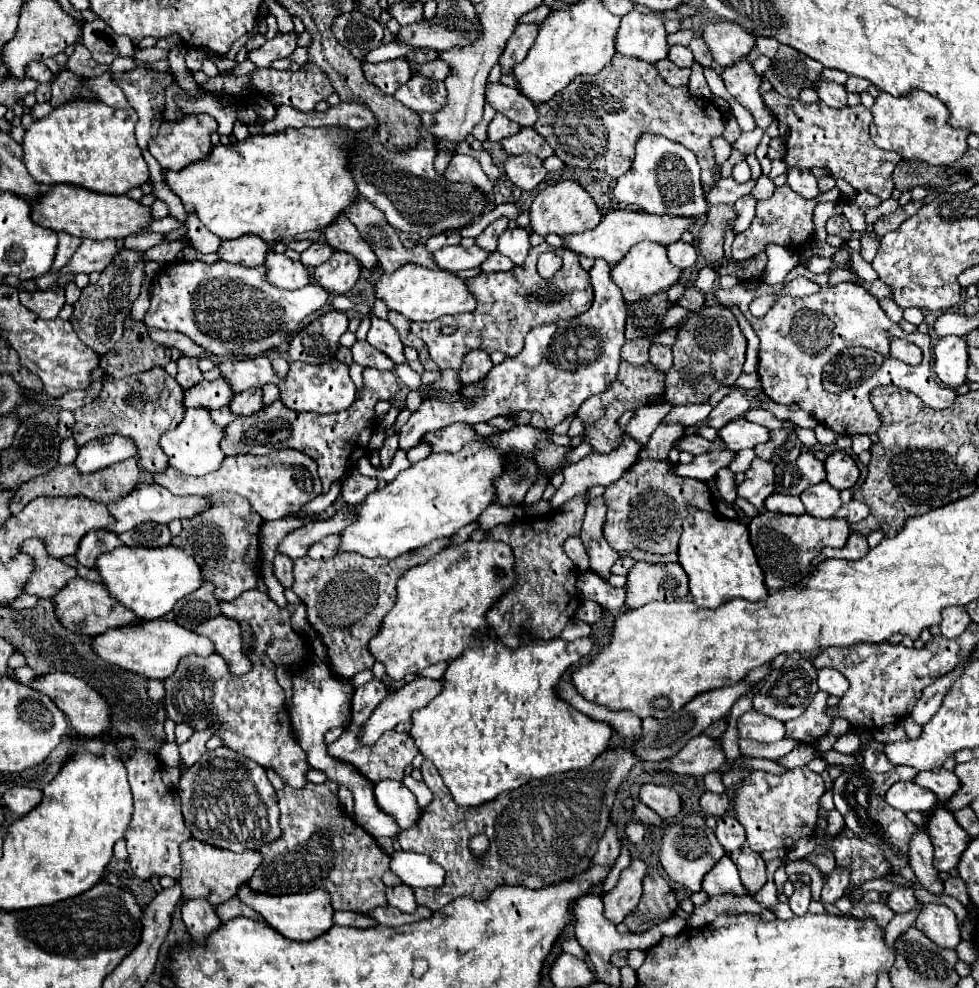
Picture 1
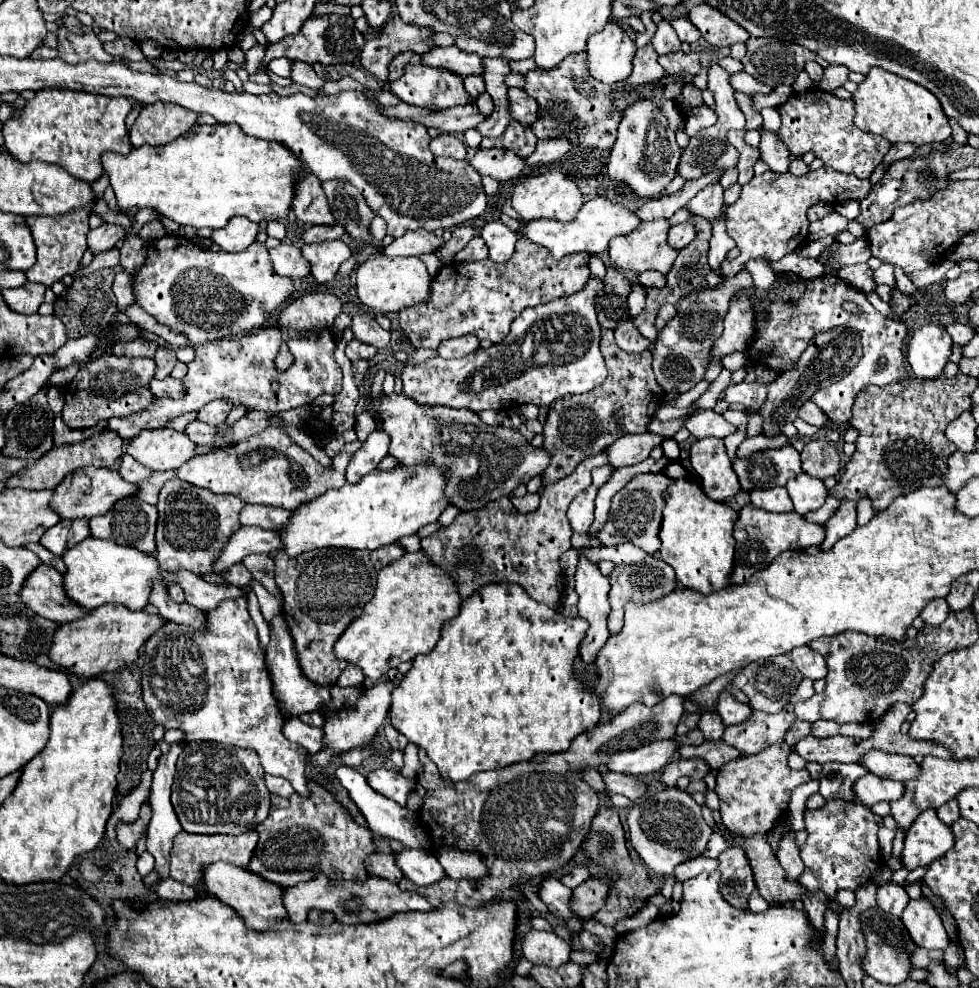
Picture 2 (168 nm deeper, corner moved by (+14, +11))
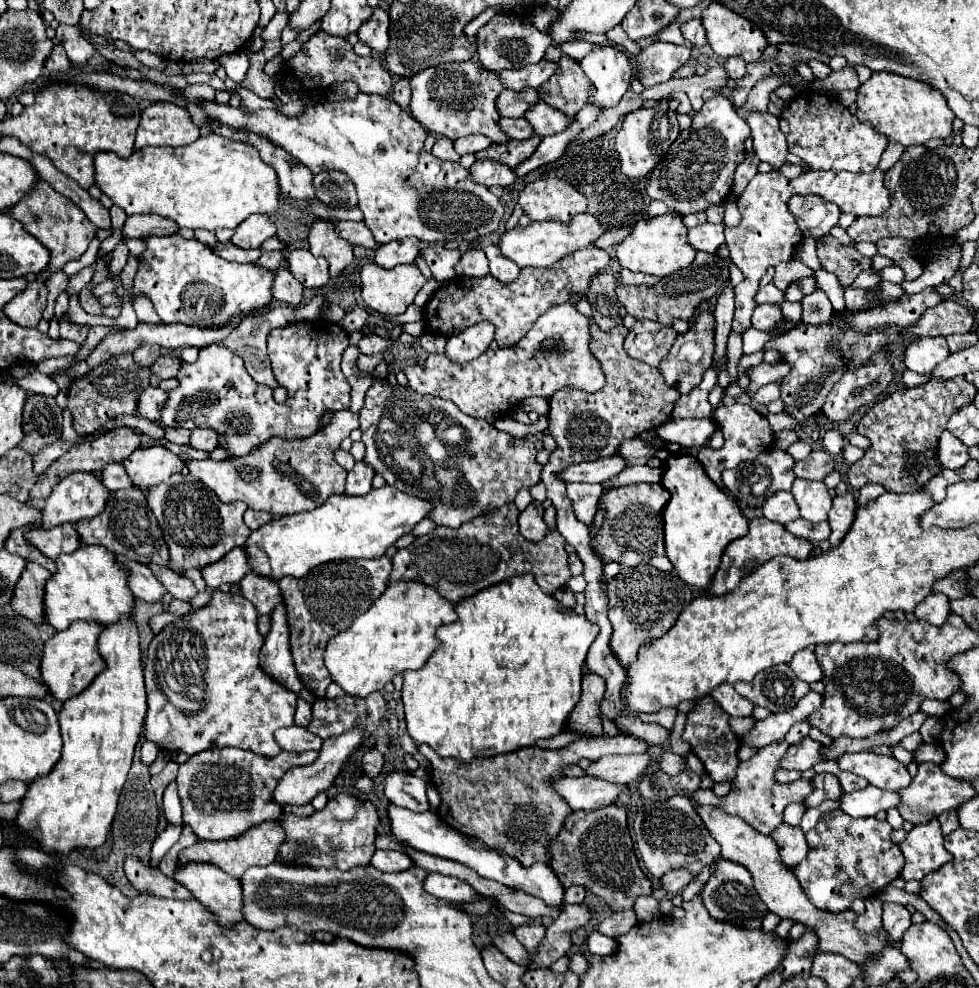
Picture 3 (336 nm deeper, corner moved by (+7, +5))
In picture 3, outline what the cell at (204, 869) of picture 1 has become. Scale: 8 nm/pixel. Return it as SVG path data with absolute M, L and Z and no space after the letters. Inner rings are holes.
M271 821L271 823L263 823L259 827L253 827L251 831L247 831L247 835L243 835L239 839L197 841L195 845L191 845L191 847L187 847L187 849L183 849L179 853L179 863L181 865L187 865L187 863L211 863L211 865L217 865L225 873L239 879L249 867L271 863L271 859L275 859L275 851L279 847L279 843L283 843L283 831L279 831L279 825Z

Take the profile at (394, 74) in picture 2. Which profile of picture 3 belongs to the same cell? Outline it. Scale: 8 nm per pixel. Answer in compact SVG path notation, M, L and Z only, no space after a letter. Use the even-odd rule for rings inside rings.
M407 77L399 79L399 81L393 85L391 99L393 99L395 103L399 103L403 109L409 105L409 99L411 99L411 89L409 89L409 79L407 79Z

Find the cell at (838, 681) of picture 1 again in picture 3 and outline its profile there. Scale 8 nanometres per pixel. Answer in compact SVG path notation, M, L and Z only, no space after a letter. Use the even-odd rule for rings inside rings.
M803 649L799 651L793 659L791 659L791 669L795 671L795 675L807 683L815 683L815 681L821 681L823 679L823 671L817 663L817 657L811 649Z

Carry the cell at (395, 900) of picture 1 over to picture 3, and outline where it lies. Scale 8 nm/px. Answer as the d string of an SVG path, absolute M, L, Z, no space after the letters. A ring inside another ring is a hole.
M377 849L373 859L371 859L371 865L377 869L377 871L407 871L409 867L413 867L413 859L409 859L409 855L405 851L381 851Z

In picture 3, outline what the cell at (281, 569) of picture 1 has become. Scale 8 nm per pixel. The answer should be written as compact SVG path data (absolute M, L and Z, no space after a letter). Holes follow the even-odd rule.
M251 571L239 581L239 585L241 585L241 595L257 607L259 615L271 613L281 603L279 585L273 579L267 579L265 575Z

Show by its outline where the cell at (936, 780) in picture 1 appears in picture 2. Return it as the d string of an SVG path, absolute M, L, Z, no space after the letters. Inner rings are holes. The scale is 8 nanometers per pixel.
M870 749L860 757L860 761L868 773L882 777L882 779L892 779L892 781L908 781L918 775L918 765L914 763L912 757L908 755L896 755L896 753L884 753L880 749Z

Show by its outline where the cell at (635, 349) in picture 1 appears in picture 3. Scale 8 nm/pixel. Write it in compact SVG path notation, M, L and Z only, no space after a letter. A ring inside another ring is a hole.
M637 321L625 337L625 351L637 361L657 367L669 353L675 337L677 333L671 327L651 321Z

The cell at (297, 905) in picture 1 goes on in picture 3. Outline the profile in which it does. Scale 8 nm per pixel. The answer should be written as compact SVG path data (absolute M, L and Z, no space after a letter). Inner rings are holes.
M189 863L187 867L177 865L173 879L179 881L181 885L185 885L201 905L205 905L211 913L215 913L219 923L223 923L223 927L229 925L233 929L237 923L243 921L243 913L241 913L241 909L243 909L243 889L241 889L239 879L235 879L235 877L223 873L219 867L211 867L207 863Z

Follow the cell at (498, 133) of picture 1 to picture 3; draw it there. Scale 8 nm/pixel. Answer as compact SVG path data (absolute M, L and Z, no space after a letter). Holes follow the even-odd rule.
M505 89L499 93L495 105L497 105L497 111L501 117L523 117L525 111L537 101L541 101L541 99L535 89L527 89L521 93Z

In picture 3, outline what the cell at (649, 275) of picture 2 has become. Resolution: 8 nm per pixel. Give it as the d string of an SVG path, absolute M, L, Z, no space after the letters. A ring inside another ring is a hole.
M621 269L621 283L627 283L627 285L655 285L655 283L659 283L659 279L649 277L647 273L635 273L635 271Z

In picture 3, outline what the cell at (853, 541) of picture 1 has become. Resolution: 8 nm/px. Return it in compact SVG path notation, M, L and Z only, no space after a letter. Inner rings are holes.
M851 491L845 495L837 495L833 499L833 507L829 511L829 525L831 525L829 543L831 545L839 545L843 541L843 537L849 533L855 521L855 513L857 513L857 503Z

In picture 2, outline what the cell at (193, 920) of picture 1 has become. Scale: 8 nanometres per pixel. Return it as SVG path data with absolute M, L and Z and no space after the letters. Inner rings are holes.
M166 877L166 879L160 879L160 883L156 885L156 893L160 899L166 899L166 901L190 901L198 895L198 889L178 883L172 877Z

